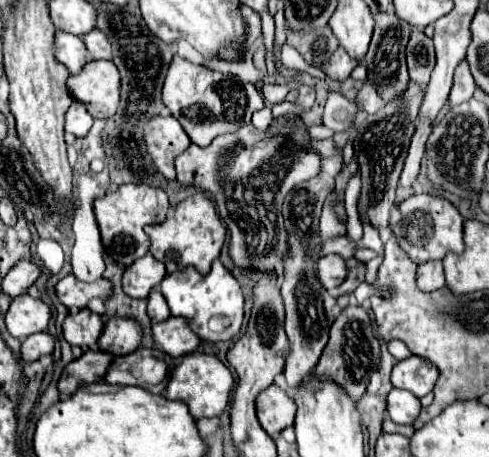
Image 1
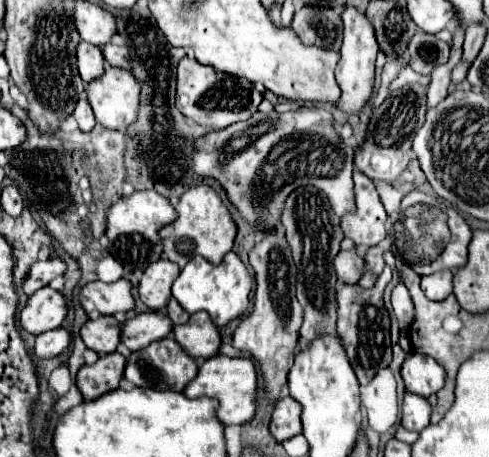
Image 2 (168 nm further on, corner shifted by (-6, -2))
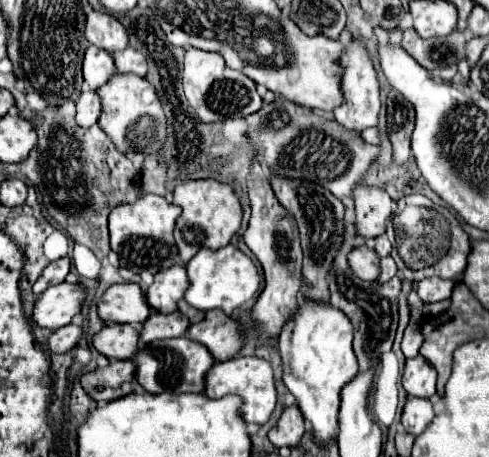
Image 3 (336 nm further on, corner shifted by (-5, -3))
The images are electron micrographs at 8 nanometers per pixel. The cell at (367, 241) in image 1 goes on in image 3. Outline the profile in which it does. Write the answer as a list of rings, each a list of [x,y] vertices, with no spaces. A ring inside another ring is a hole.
[[[358,184],[354,188],[354,210],[356,210],[356,232],[360,238],[370,240],[386,232],[386,222],[392,214],[390,196],[376,186]]]

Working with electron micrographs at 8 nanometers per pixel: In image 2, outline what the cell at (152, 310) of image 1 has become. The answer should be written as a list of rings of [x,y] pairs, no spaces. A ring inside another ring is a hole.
[[[171,297],[171,301],[169,301],[169,305],[167,305],[167,309],[165,309],[165,313],[171,317],[171,321],[175,323],[175,325],[183,325],[183,323],[187,323],[189,321],[189,313]]]

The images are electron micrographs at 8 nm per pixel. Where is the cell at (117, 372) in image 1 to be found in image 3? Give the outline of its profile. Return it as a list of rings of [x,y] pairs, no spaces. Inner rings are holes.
[[[180,336],[180,338],[156,340],[142,346],[136,352],[134,362],[136,362],[136,380],[144,390],[152,394],[162,394],[162,392],[176,394],[176,392],[200,392],[204,384],[204,374],[214,364],[214,358],[200,342],[192,342],[186,336]]]

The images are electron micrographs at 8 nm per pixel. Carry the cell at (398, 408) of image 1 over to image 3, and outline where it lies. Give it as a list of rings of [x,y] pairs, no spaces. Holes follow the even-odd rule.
[[[408,398],[404,412],[402,412],[402,426],[406,432],[418,436],[426,430],[426,426],[432,422],[434,410],[432,402],[426,398]]]

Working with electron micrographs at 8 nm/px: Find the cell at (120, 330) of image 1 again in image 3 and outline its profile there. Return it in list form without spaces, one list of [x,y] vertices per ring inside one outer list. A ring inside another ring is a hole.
[[[152,312],[148,320],[142,324],[140,342],[148,344],[160,338],[176,338],[176,336],[182,336],[188,330],[188,326],[190,326],[188,318],[180,312],[172,312],[172,314]]]

